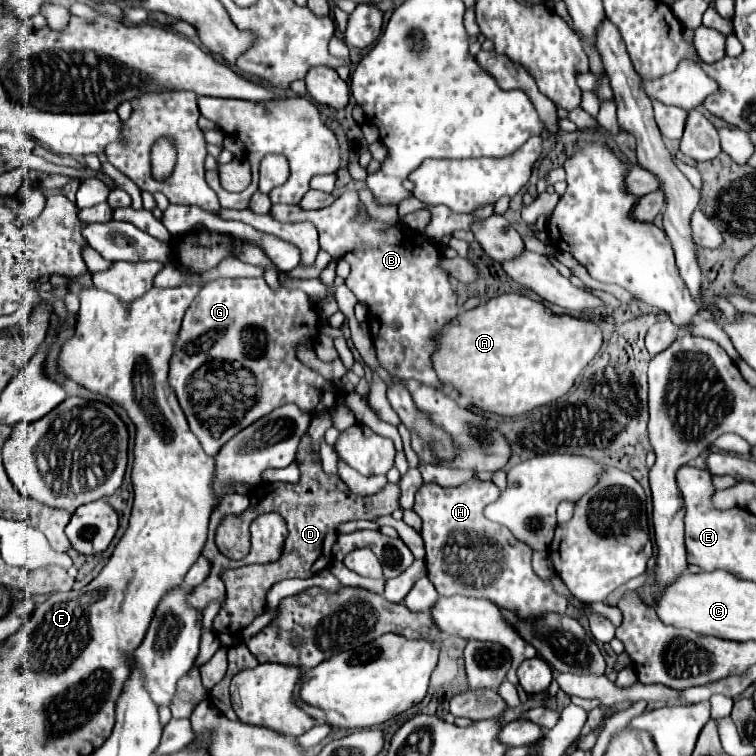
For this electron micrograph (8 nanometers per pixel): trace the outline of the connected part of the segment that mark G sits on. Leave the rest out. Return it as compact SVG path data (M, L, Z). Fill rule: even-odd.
M219 278L209 282L199 292L183 318L183 326L175 342L169 384L179 398L191 432L199 438L203 450L209 456L219 454L221 446L225 446L235 434L279 406L293 402L309 414L333 408L333 402L337 402L337 390L333 382L325 380L297 358L299 346L313 346L317 324L319 314L305 292L291 290L283 284L279 290L271 290L263 278Z

